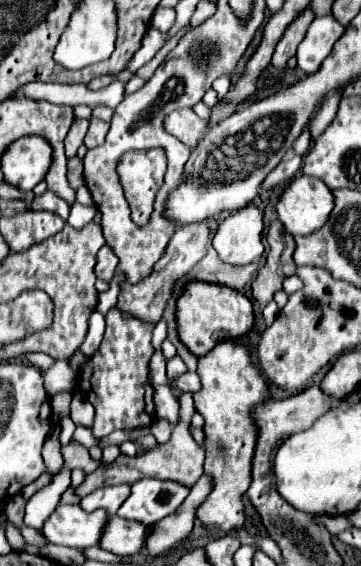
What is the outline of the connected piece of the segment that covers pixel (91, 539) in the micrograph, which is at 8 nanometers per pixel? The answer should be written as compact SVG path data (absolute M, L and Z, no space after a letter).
M57 506L47 518L43 534L49 542L71 548L99 546L99 538L109 522L107 510L85 512L81 506Z

